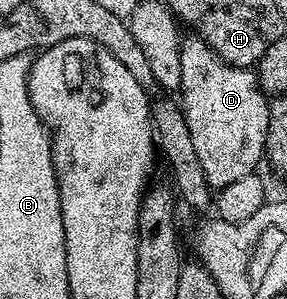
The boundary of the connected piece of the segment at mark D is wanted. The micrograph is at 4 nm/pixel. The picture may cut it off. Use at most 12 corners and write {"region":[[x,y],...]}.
{"region":[[199,36],[180,54],[180,107],[217,190],[263,163],[267,93]]}

